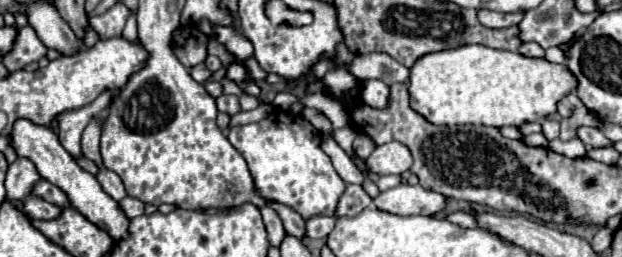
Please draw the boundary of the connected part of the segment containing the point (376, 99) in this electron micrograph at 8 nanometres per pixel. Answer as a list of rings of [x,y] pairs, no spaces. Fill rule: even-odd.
[[[366,80],[362,94],[360,94],[360,100],[366,106],[382,110],[384,106],[388,106],[388,94],[390,94],[390,88],[382,80]]]

